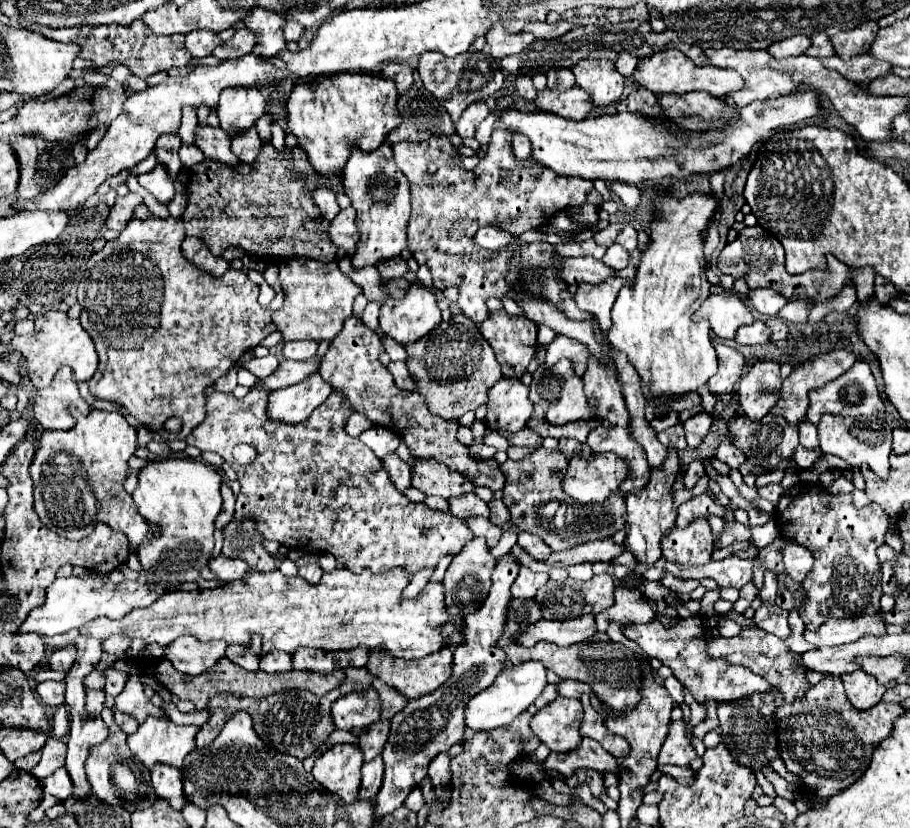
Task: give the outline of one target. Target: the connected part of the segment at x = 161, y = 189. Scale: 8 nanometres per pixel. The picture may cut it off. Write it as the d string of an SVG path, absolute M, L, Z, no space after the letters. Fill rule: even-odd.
M161 163L155 165L155 169L151 171L151 177L143 175L139 181L151 183L151 193L161 203L169 203L173 199L173 195L175 195L175 181L169 177L167 169Z

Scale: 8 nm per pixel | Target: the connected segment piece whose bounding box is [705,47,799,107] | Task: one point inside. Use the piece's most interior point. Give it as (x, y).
(761, 82)

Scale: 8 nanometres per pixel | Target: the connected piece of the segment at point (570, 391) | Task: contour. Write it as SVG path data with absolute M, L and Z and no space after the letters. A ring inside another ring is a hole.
M561 359L553 367L537 367L533 373L533 383L531 383L531 395L529 395L533 405L543 407L545 417L551 425L565 425L571 421L581 421L581 419L591 419L595 415L595 407L589 405L585 391L583 391L583 379L575 375L573 363L567 359Z

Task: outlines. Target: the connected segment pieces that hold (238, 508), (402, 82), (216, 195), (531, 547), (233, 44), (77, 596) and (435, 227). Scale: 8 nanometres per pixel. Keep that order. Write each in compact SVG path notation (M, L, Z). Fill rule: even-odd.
M255 383L243 399L237 399L233 393L219 393L219 391L207 395L207 417L205 417L203 423L199 423L199 425L191 431L191 435L185 439L187 445L193 445L193 447L197 447L197 449L201 449L201 451L215 451L215 453L219 453L219 455L235 469L235 473L237 473L237 477L239 477L239 483L241 483L241 491L239 491L237 503L235 503L235 519L243 519L245 515L251 513L251 515L255 517L255 521L257 521L257 529L263 533L265 539L277 541L277 543L281 543L283 547L289 547L289 549L295 549L295 551L303 551L303 553L311 553L311 555L313 555L313 553L331 553L337 561L341 561L341 563L343 563L345 567L349 567L349 569L351 569L351 567L359 567L359 569L361 569L361 567L369 567L373 573L383 573L383 571L389 571L389 569L393 569L393 567L403 567L403 565L405 565L405 569L407 569L409 573L417 573L419 569L425 569L425 567L435 567L443 555L457 555L457 553L465 547L465 543L469 543L469 541L473 539L473 533L471 533L471 529L467 527L465 519L459 519L459 517L455 517L455 515L451 515L451 513L433 511L433 509L429 509L425 503L413 503L413 501L409 501L403 493L399 493L399 491L395 489L395 485L391 485L391 479L387 477L387 471L383 469L383 465L381 465L381 461L375 457L375 453L373 453L369 447L365 447L357 437L347 435L345 423L347 423L347 419L351 417L351 413L353 413L355 409L353 409L353 405L349 403L349 399L343 397L339 391L333 391L333 393L325 399L325 403L319 405L319 409L315 409L315 413L311 413L311 417L309 417L307 421L303 421L303 423L283 423L283 421L273 421L273 419L269 419L269 415L267 415L267 397L269 397L269 393L271 393L271 391L263 389L261 383ZM239 443L247 443L247 445L251 445L251 447L257 451L257 457L255 457L249 465L239 465L239 463L233 459L233 455L231 455L233 447L239 445Z
M391 61L391 63L383 65L381 73L383 73L385 77L391 77L391 79L395 81L399 93L407 91L407 89L413 85L413 69L411 69L409 65L405 65L405 63L395 63L395 61Z
M263 143L259 157L251 163L251 165L223 165L219 161L213 159L205 159L199 165L193 165L189 169L189 189L185 191L187 195L187 207L183 213L183 223L187 229L187 235L195 235L199 239L203 239L207 243L207 247L211 249L211 253L221 255L227 247L241 247L245 249L245 253L249 255L257 255L257 257L269 257L269 255L277 255L277 247L283 247L285 253L305 253L313 259L325 259L325 255L329 253L329 237L323 237L319 233L311 233L305 229L303 221L309 217L319 217L319 207L313 203L313 191L325 187L331 189L333 193L345 193L343 187L343 177L335 175L335 177L323 177L319 173L315 173L315 169L311 167L307 153L301 147L289 149L285 147L283 151L277 151L271 143Z
M521 531L517 545L519 545L523 551L527 551L531 557L535 557L537 561L545 561L545 559L551 555L551 549L549 549L537 535L533 535L533 533Z
M241 27L241 29L237 29L235 35L225 43L223 53L225 53L229 59L239 59L239 57L251 53L253 47L255 47L255 43L257 43L257 35L251 33L247 27Z
M165 459L149 461L139 469L139 483L133 491L133 501L147 521L161 525L159 541L147 541L139 549L137 557L143 565L135 581L113 583L107 575L91 573L89 577L69 577L55 579L47 587L47 599L41 607L35 607L27 619L21 623L19 633L37 633L37 635L61 635L71 629L79 629L85 623L105 615L109 619L125 617L135 607L147 607L157 601L169 587L177 583L195 581L199 569L211 559L215 545L215 517L221 511L221 493L223 475L203 463L193 459Z
M505 95L501 99L497 99L497 107L495 107L495 129L489 141L487 151L483 153L479 165L473 171L465 171L463 167L457 167L451 163L453 155L455 155L455 147L453 143L445 137L431 137L429 141L421 141L421 143L393 143L393 155L395 155L395 165L401 169L401 173L405 173L405 177L411 183L411 219L409 219L409 239L407 239L407 247L411 249L415 261L419 265L427 265L433 277L433 287L443 291L445 287L457 287L459 289L459 309L471 317L471 321L475 321L477 325L481 325L481 321L489 315L485 301L487 297L503 297L509 295L509 291L515 291L515 283L519 283L519 289L527 289L527 293L539 293L539 289L545 289L549 283L559 285L563 289L567 289L567 285L559 279L555 279L553 275L549 277L541 277L541 279L533 279L529 275L513 275L509 271L509 263L505 263L505 251L507 249L499 249L499 251L489 251L483 249L475 243L475 231L483 225L489 223L499 223L503 225L505 231L509 231L513 237L519 237L523 231L535 229L535 227L543 227L557 211L565 209L565 203L551 203L551 185L557 185L557 179L561 179L557 173L551 173L551 169L547 169L545 165L541 165L539 161L535 161L533 157L527 159L517 159L513 155L513 145L511 145L511 131L505 127L505 123L501 121L501 113L515 109L515 99L511 95ZM437 161L437 173L429 175L427 173L427 165Z

